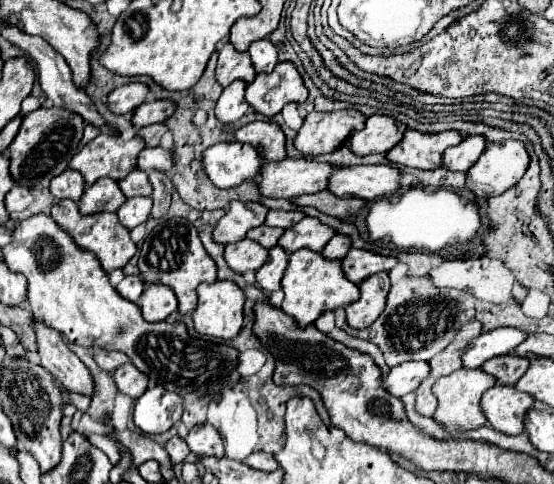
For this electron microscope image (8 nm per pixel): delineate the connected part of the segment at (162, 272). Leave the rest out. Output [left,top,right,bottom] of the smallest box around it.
[138,217,216,315]

